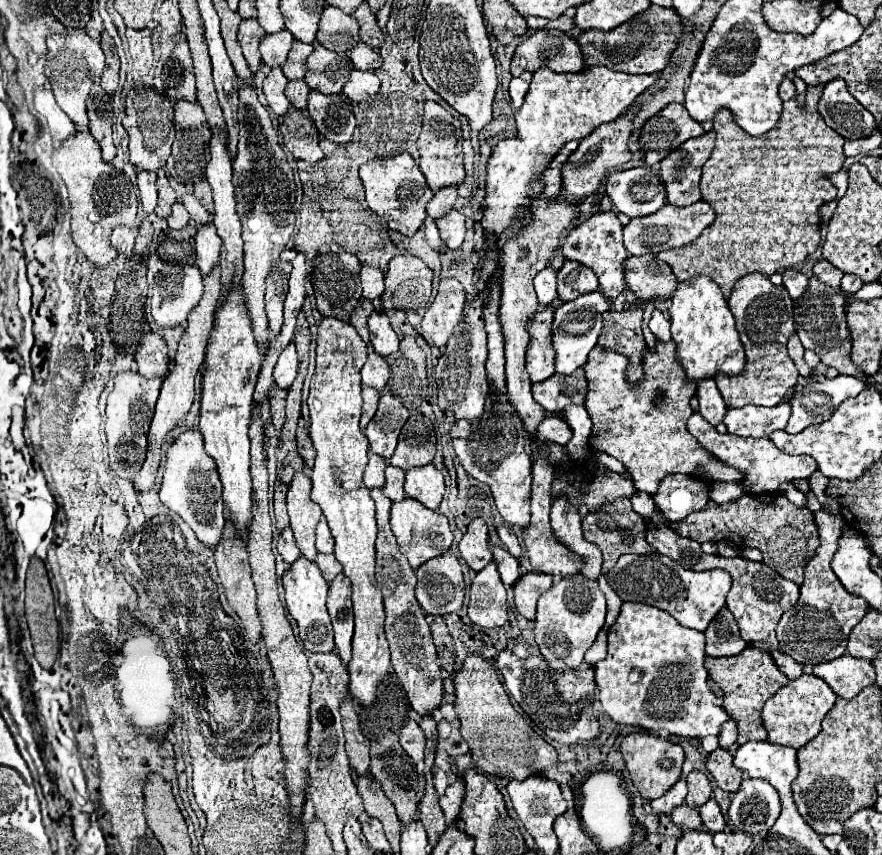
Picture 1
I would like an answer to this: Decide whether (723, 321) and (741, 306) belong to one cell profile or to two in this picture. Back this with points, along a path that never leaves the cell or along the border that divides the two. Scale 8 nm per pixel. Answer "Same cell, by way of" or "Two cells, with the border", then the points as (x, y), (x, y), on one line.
Two cells, with the border (714, 379), (717, 373), (727, 375), (740, 374), (746, 365), (745, 350), (727, 299)

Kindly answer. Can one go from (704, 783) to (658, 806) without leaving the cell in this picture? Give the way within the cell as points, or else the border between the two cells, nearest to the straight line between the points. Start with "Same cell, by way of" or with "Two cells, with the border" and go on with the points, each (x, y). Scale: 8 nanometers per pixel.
Two cells, with the border (685, 803), (688, 791), (687, 777)

